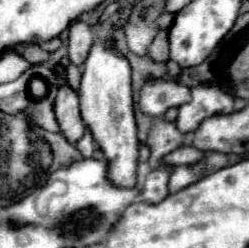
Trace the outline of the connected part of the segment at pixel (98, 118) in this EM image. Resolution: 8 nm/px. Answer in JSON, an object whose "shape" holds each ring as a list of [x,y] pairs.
{"shape":[[[99,41],[91,47],[85,61],[81,87],[81,117],[89,127],[93,141],[103,151],[109,163],[109,179],[117,187],[137,185],[137,159],[139,159],[139,139],[133,115],[133,95],[131,95],[131,67],[127,59],[117,53],[111,45]]]}

